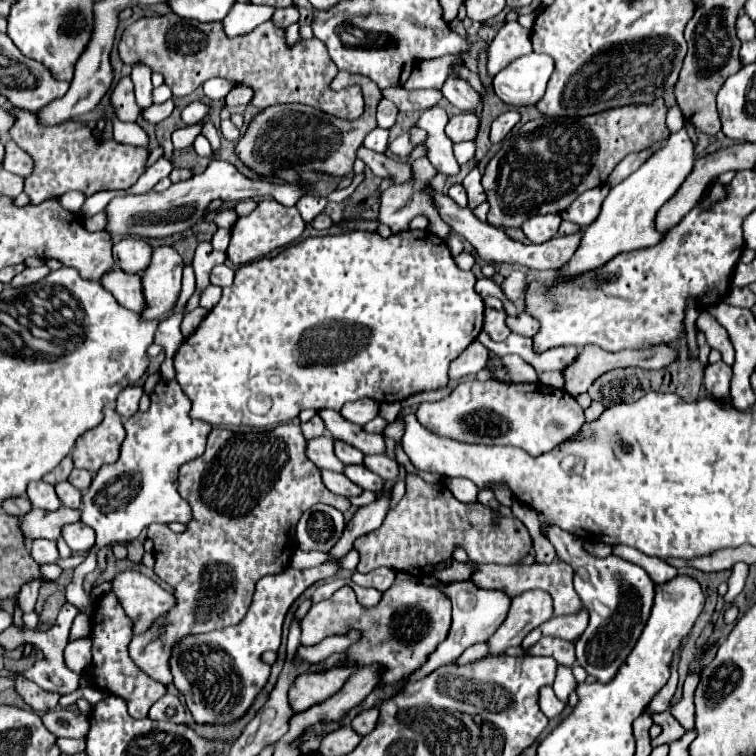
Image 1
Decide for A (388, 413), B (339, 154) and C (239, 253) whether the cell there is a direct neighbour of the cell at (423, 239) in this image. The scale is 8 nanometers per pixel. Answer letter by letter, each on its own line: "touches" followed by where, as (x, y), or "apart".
A: touches (389, 402)
B: apart
C: touches (267, 254)

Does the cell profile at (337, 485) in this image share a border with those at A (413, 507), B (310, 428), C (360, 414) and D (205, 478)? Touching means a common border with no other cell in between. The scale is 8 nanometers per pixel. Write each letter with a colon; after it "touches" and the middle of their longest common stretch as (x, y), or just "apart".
A: apart
B: apart
C: apart
D: touches (329, 489)

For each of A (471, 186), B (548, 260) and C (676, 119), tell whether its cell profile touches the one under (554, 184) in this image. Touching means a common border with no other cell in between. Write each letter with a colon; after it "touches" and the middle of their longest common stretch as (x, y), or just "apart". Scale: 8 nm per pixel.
A: touches (483, 187)
B: touches (494, 226)
C: touches (665, 121)

